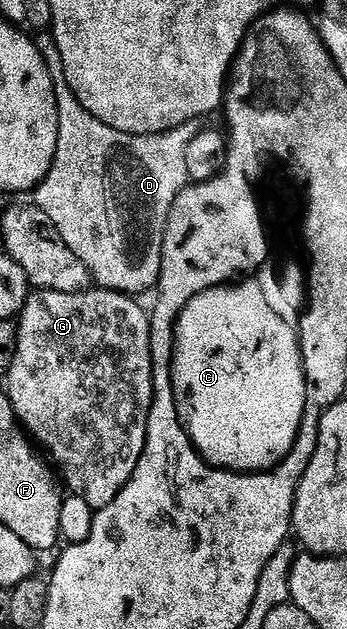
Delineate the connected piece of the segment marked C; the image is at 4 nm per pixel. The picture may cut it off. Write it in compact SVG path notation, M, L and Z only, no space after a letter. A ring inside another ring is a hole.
M252 288L208 292L208 296L200 296L184 312L184 320L180 320L180 348L176 348L176 400L180 400L180 418L192 428L190 434L220 464L232 464L232 468L268 468L272 460L280 460L288 452L296 420L302 420L300 400L304 400L304 384L300 384L300 356L296 356L292 332L264 304L264 296L252 296Z

